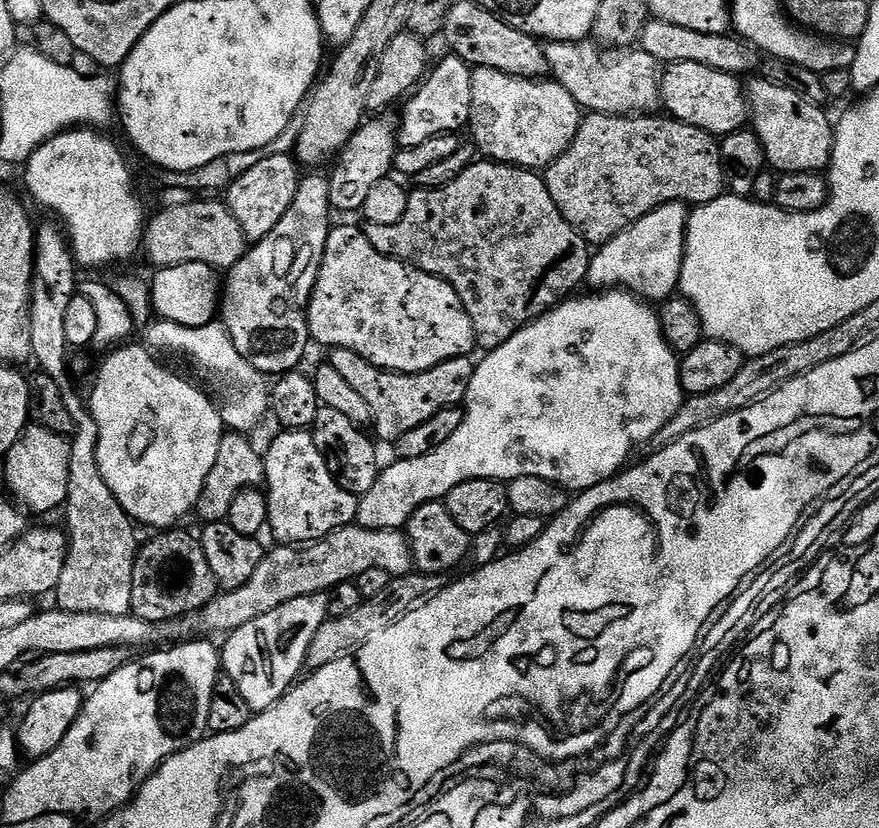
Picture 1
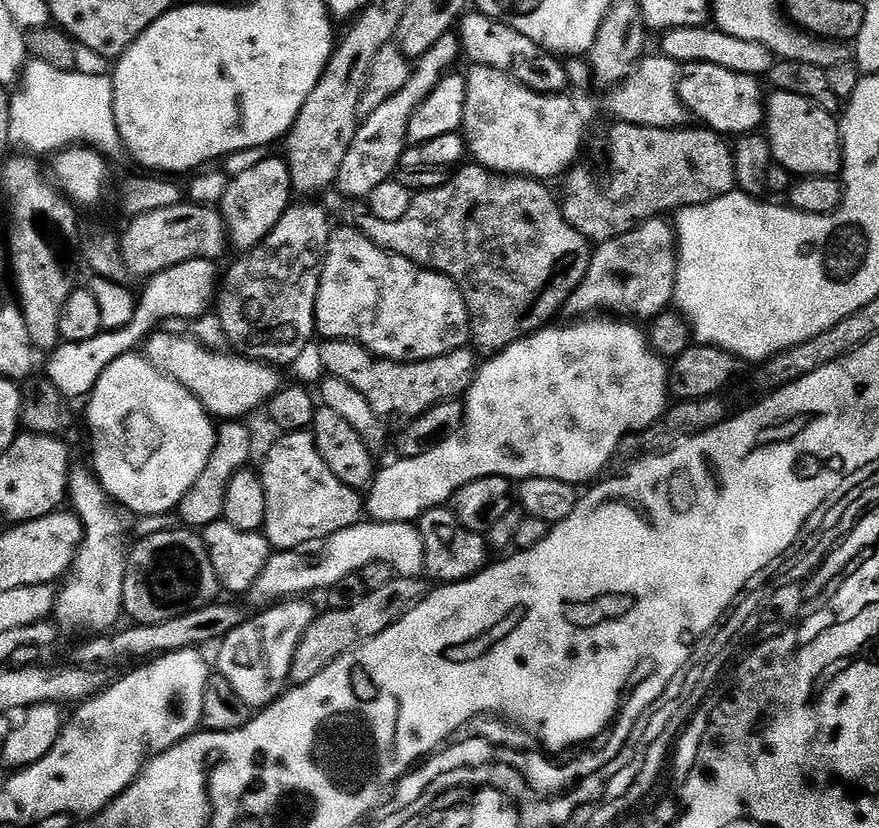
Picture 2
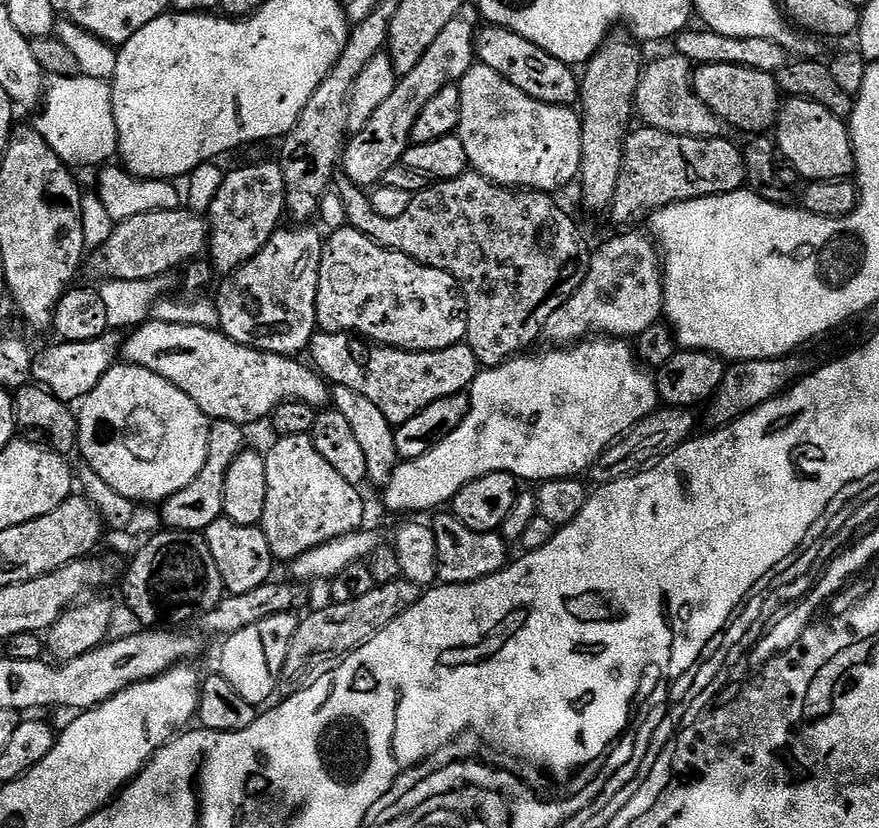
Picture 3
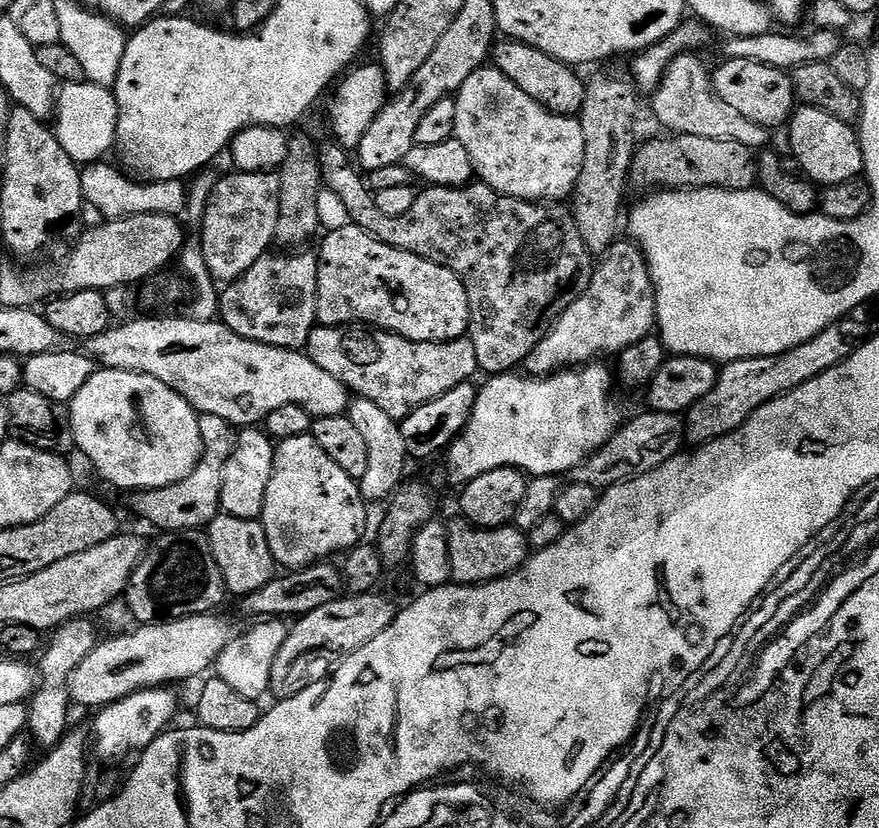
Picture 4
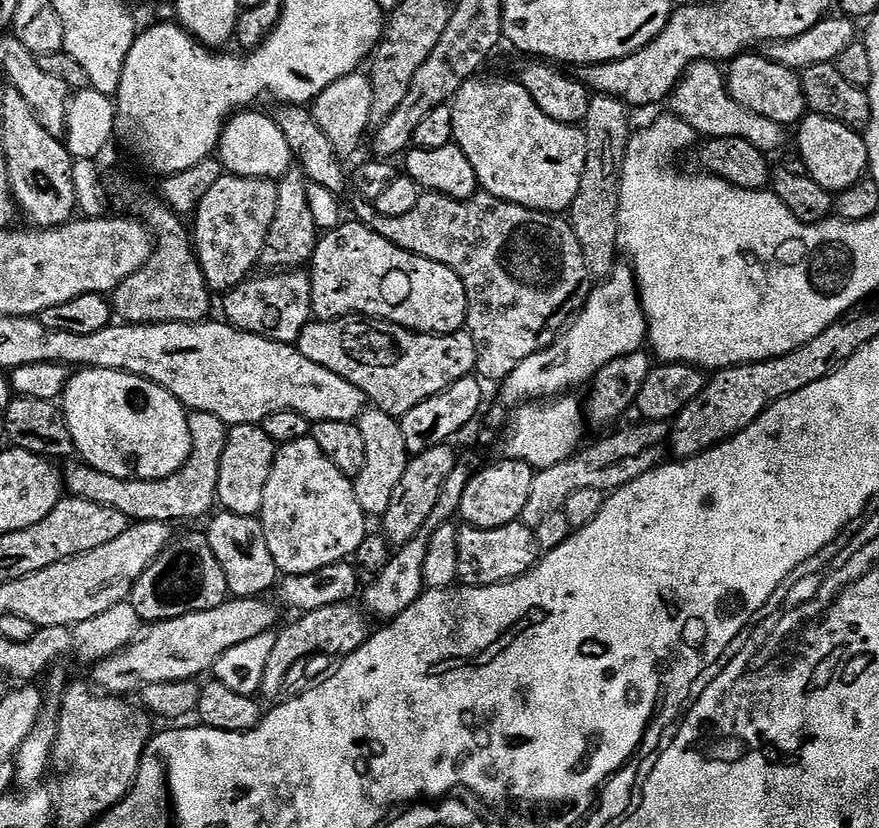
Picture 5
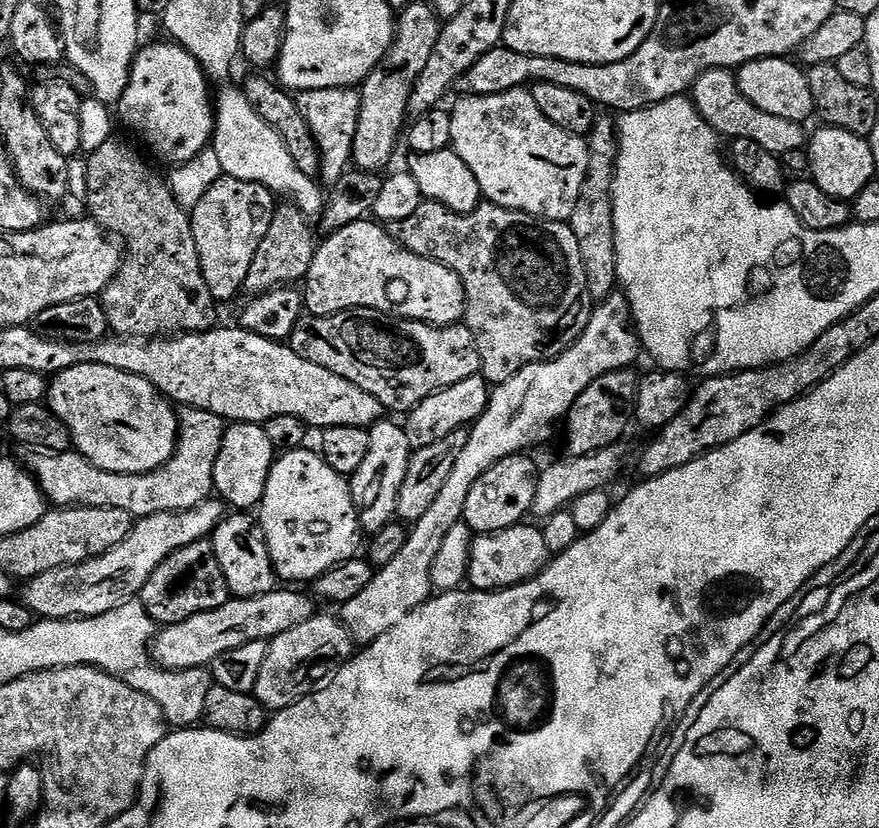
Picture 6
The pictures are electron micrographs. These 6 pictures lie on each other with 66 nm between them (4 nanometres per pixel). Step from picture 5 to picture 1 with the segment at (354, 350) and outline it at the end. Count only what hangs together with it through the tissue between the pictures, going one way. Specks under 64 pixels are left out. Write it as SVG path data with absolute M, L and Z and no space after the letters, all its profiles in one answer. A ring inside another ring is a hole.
M345 348L331 349L330 362L334 370L338 370L338 374L342 374L349 386L354 386L354 390L358 390L358 394L362 394L362 399L370 405L371 427L376 428L375 435L381 441L389 442L400 440L402 434L410 434L414 426L422 426L422 422L426 422L426 418L434 418L438 410L463 405L470 390L470 378L474 378L476 369L472 356L459 356L418 374L387 372L362 358L362 354Z

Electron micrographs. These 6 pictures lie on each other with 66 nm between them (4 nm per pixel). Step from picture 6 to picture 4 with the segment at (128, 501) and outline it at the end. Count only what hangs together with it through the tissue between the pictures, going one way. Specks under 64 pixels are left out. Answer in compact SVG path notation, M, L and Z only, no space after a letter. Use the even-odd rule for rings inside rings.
M215 414L200 416L200 429L204 452L195 470L185 480L169 488L151 488L148 492L131 493L132 508L148 524L153 524L164 534L179 534L193 530L207 529L216 516L221 515L220 495L222 494L222 470L226 470L226 458L236 445L237 429L218 418Z

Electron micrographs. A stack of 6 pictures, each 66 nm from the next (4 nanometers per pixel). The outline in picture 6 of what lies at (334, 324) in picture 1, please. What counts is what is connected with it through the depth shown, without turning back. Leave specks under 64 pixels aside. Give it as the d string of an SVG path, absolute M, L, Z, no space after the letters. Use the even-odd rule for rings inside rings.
M372 218L358 220L344 229L325 235L319 241L310 270L302 281L304 307L309 316L333 316L352 308L373 308L402 320L421 320L424 324L447 326L464 320L464 287L460 276L446 266L406 250L383 223Z

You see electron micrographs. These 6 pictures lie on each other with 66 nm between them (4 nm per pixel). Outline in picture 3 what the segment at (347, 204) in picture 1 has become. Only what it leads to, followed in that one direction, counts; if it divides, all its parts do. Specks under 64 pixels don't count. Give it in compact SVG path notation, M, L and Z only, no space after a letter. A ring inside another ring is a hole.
M468 2L458 14L438 34L438 39L430 45L430 50L422 54L422 62L410 70L410 74L399 77L394 86L394 94L374 110L370 122L362 126L347 141L342 153L342 172L358 187L368 190L379 185L384 179L386 170L401 163L412 143L412 127L418 122L418 114L426 110L426 102L438 94L438 90L459 85L460 79L477 63L476 34L482 17L475 3Z

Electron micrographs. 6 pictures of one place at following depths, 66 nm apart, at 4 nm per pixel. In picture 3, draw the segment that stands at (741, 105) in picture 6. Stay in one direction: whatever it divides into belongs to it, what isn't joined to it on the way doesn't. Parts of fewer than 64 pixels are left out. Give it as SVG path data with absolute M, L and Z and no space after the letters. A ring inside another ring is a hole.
M671 54L647 65L640 74L634 112L645 125L669 132L675 136L710 136L720 138L725 135L726 125L696 97L692 88L694 66L682 55Z

